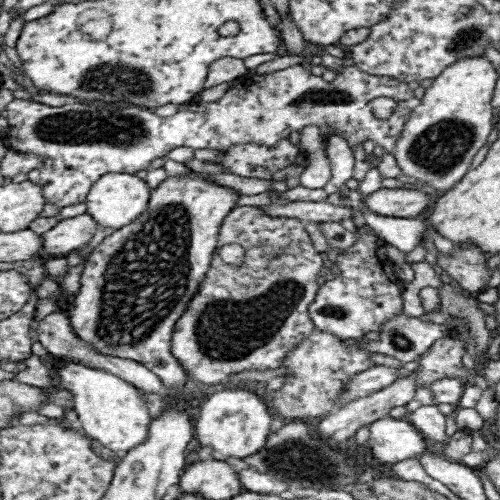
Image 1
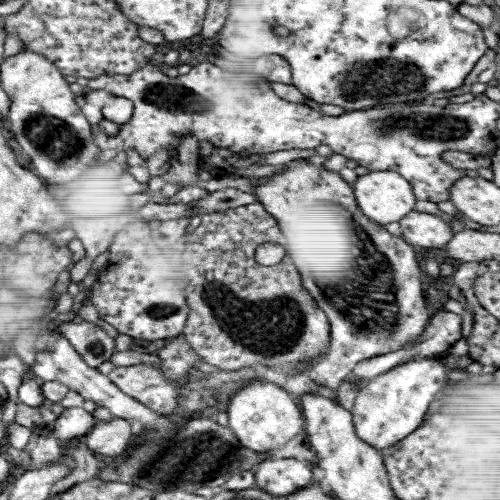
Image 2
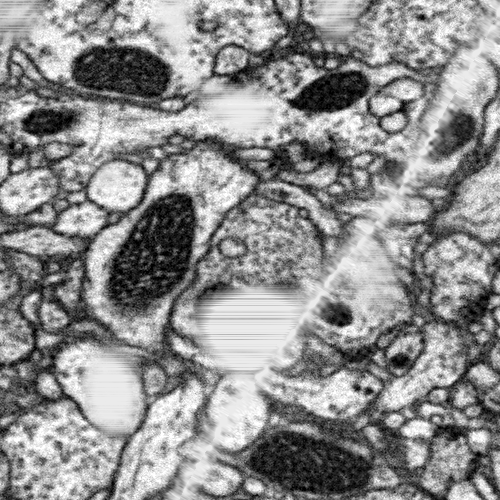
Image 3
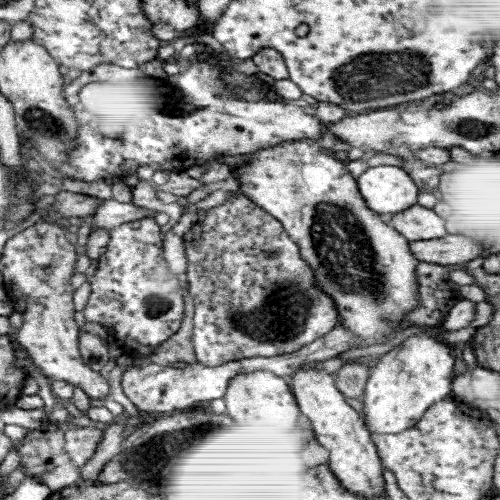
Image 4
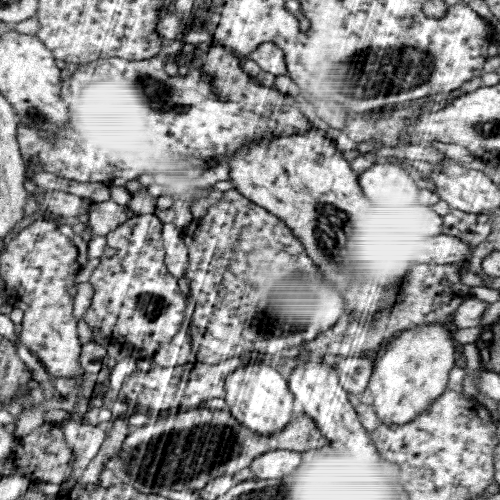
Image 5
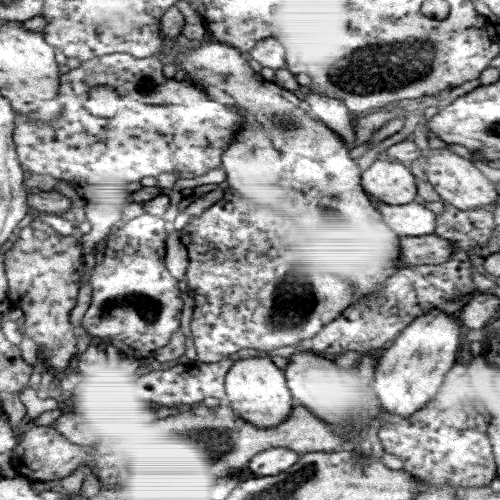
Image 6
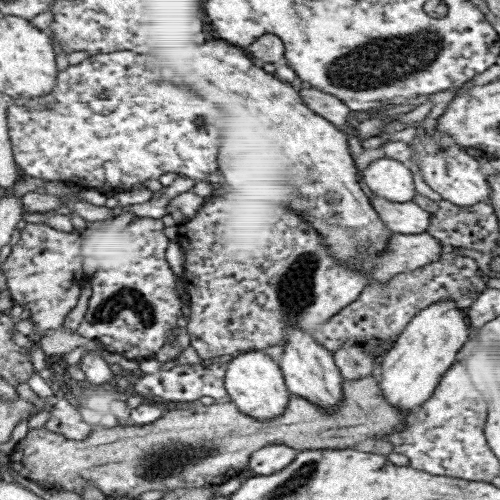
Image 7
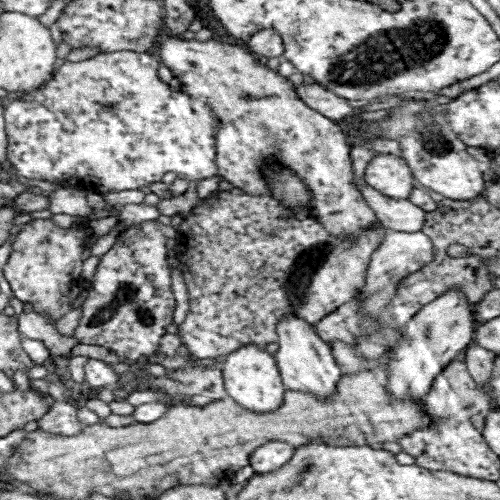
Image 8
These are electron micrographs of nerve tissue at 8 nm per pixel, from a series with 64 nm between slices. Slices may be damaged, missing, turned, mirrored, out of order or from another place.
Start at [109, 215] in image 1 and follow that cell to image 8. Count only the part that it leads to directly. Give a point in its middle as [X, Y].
[388, 175]

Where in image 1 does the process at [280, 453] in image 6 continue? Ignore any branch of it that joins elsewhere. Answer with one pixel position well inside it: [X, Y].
[214, 480]

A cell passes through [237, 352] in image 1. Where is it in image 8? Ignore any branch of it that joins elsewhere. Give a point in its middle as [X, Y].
[246, 263]

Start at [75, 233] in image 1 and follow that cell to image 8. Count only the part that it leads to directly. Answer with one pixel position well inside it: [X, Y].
[399, 216]

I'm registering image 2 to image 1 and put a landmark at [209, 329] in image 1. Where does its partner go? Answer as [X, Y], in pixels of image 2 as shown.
[290, 329]

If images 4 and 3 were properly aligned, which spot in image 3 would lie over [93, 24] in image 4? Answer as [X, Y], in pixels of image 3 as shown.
[410, 18]

